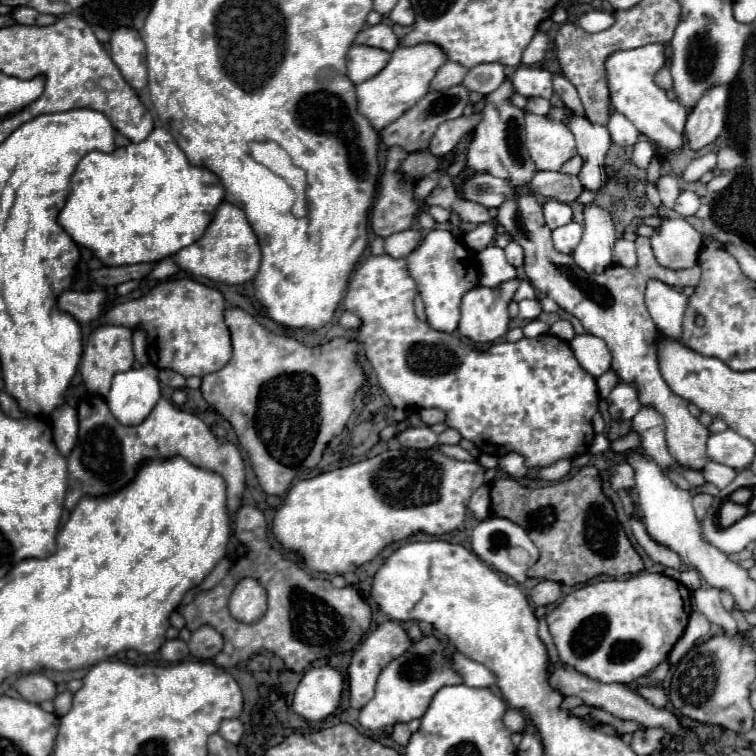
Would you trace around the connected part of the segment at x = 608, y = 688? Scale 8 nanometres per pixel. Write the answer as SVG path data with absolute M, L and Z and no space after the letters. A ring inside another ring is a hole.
M570 664L550 666L550 686L552 686L556 692L560 692L562 696L578 696L578 698L584 700L584 704L602 708L602 710L614 714L616 718L636 720L636 722L644 724L646 728L658 728L658 726L660 726L660 728L664 728L666 732L678 734L678 736L682 736L682 734L686 732L686 728L684 728L682 722L678 720L678 716L674 716L672 712L654 708L654 706L648 704L642 696L638 696L636 692L628 690L624 684L604 684L604 682L592 680L592 678L588 678L586 674L582 674L582 672L578 672L576 668L572 668Z

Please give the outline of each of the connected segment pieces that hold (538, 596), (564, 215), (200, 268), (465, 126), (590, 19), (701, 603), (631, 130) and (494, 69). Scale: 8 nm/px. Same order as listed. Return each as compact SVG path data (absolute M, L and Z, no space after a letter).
M540 580L532 592L530 592L530 598L534 600L536 606L546 606L546 604L552 604L560 598L560 584L554 582L554 580Z
M548 200L544 204L544 218L550 230L564 226L568 222L572 222L572 208L566 202L558 202L558 200Z
M222 202L206 230L206 234L176 254L176 264L194 276L204 276L222 284L244 284L254 278L260 268L260 244L250 228L242 208Z
M474 112L470 116L460 116L456 120L446 120L434 134L432 142L430 142L430 152L438 158L446 156L452 148L456 148L456 144L468 134L472 132L482 120L482 112Z
M592 10L582 14L578 22L586 32L602 32L614 24L614 16L604 10Z
M698 588L692 592L692 610L702 612L712 624L718 624L724 634L734 636L738 632L736 620L730 616L730 612L724 610L720 602L720 590L718 588Z
M614 112L610 116L608 130L610 130L612 142L616 142L618 146L634 146L640 138L640 132L636 130L636 126L626 116L622 116L620 112Z
M478 64L476 68L468 70L468 76L464 78L464 86L472 92L480 94L490 94L494 92L502 82L506 80L504 76L504 66L502 64Z

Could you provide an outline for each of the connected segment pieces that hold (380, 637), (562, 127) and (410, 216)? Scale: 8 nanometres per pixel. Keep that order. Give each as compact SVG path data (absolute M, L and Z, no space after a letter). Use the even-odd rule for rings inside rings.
M384 622L382 626L378 626L374 632L370 632L360 644L358 648L352 652L352 660L348 666L348 684L350 684L350 706L352 708L362 708L366 706L372 696L374 696L374 686L376 686L376 678L382 672L382 668L392 662L394 658L402 656L406 650L410 648L410 638L404 632L404 628L398 622Z
M526 114L526 118L526 142L536 170L560 170L566 160L578 154L574 136L564 122L554 122L538 114Z
M390 148L386 152L386 172L378 188L378 196L372 208L372 230L386 238L394 232L408 230L424 202L416 202L412 196L412 186L402 182L402 174L396 172L406 158L406 152L400 148Z

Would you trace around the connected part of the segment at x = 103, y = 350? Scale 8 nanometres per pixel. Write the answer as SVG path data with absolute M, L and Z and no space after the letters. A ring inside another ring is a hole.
M102 324L88 336L88 344L84 348L82 362L80 362L80 374L82 374L82 380L88 388L88 392L98 394L98 396L106 396L110 392L110 384L112 384L114 374L132 368L132 364L134 364L132 330L126 326Z

